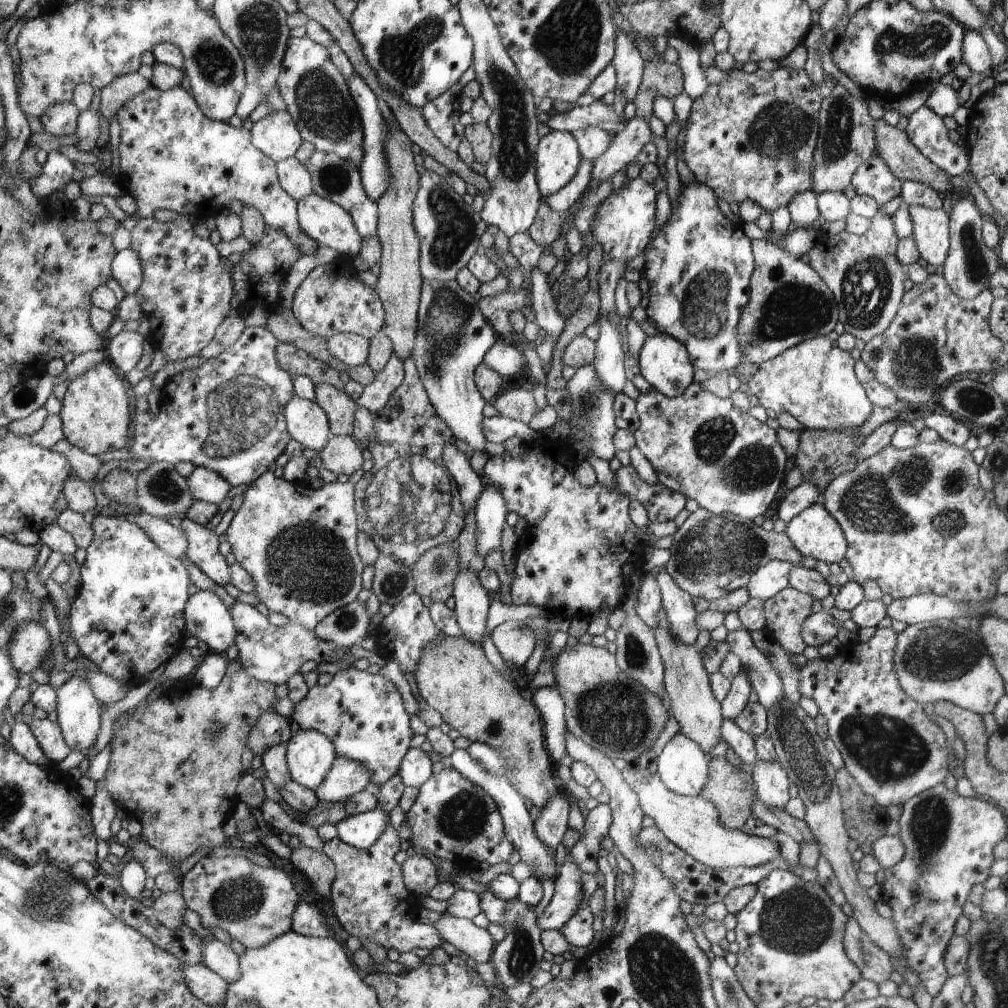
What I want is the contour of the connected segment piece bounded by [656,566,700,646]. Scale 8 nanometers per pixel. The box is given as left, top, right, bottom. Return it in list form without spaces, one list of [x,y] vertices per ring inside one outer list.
[[[666,566],[661,567],[656,582],[661,590],[661,603],[666,612],[665,627],[681,643],[692,646],[699,635],[696,626],[696,609],[693,596],[683,591],[667,573]]]

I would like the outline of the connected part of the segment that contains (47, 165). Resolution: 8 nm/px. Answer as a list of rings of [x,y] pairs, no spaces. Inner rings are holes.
[[[50,151],[46,162],[41,166],[41,173],[29,181],[32,192],[44,200],[53,192],[64,191],[64,186],[72,181],[75,164],[71,163],[62,153]]]

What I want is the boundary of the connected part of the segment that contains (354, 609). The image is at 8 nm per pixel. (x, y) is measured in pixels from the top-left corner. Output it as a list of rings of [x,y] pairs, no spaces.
[[[352,601],[336,609],[324,621],[320,621],[314,632],[318,638],[334,643],[340,648],[350,649],[364,638],[370,630],[370,616],[359,601]]]

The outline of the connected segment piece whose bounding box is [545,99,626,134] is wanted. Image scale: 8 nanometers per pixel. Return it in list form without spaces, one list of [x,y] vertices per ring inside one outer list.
[[[596,99],[588,106],[576,106],[565,113],[558,112],[553,117],[546,117],[545,123],[551,131],[573,133],[578,129],[598,127],[603,131],[616,134],[625,127],[626,120],[624,116],[619,116],[613,106]]]

